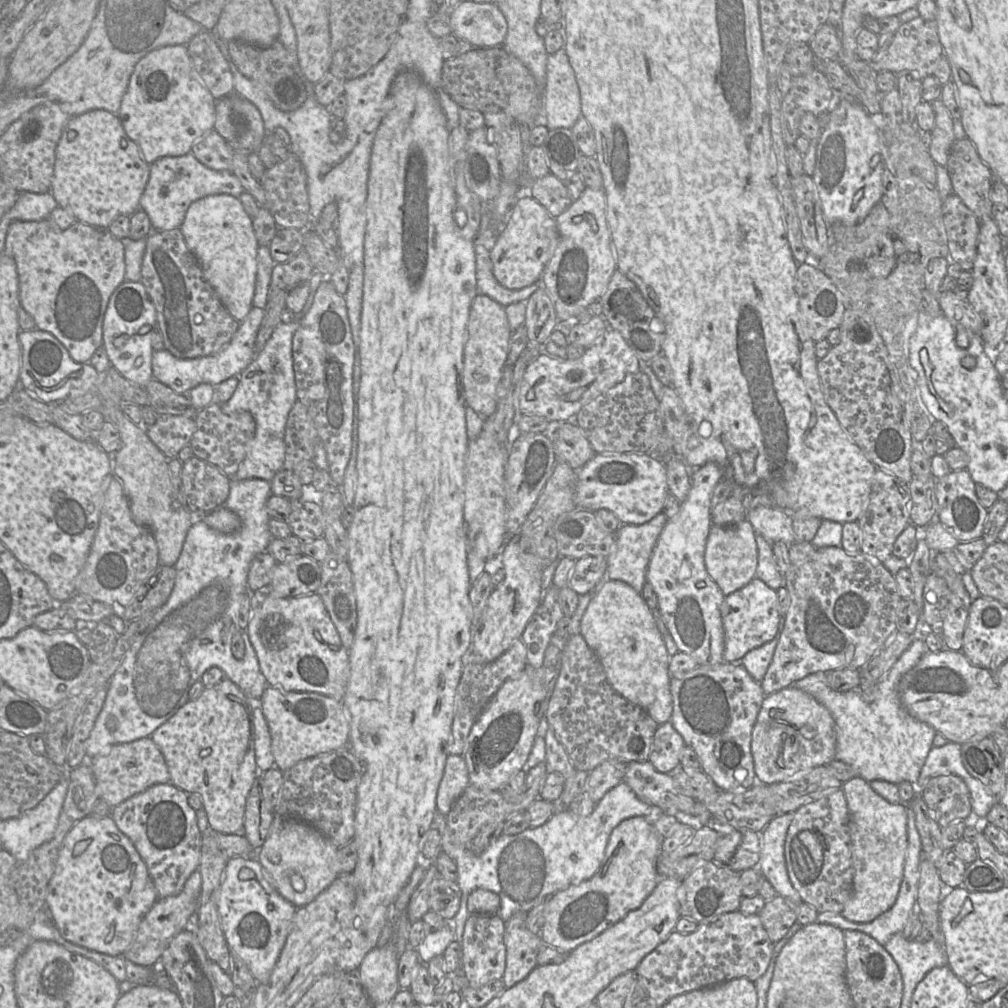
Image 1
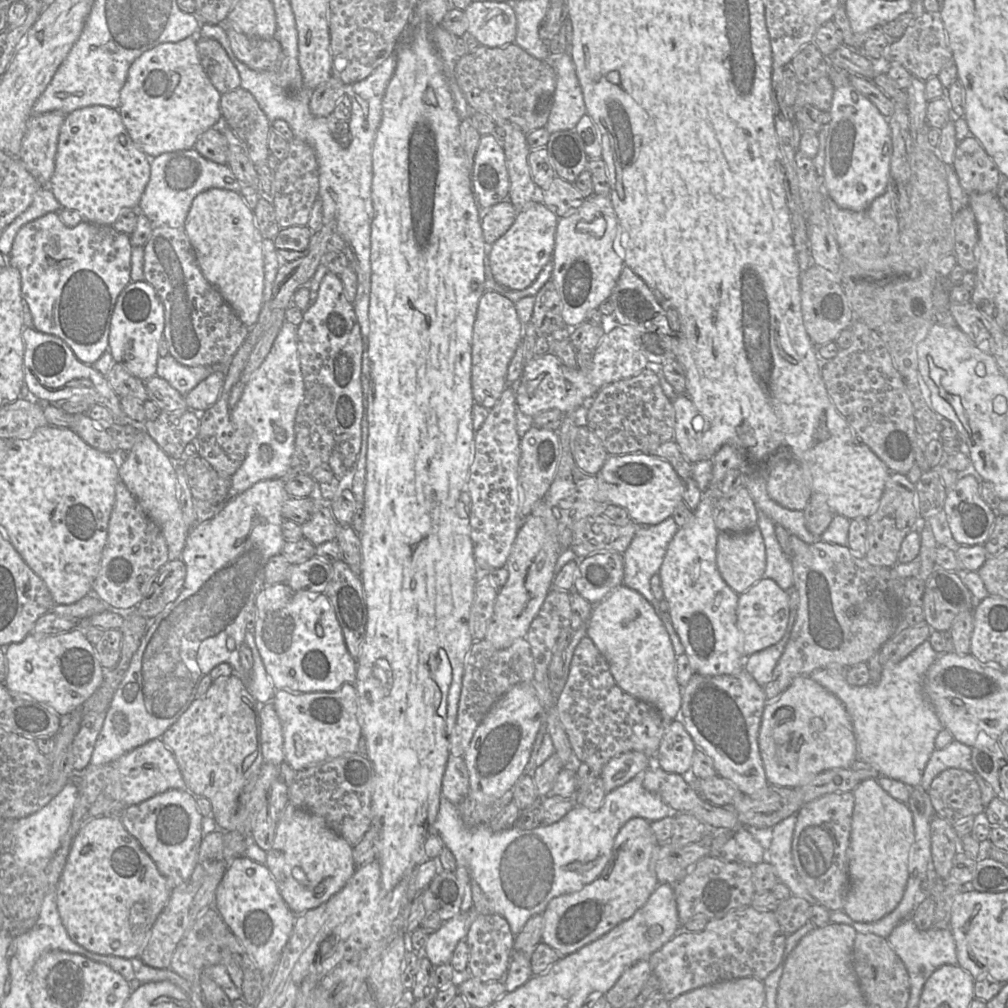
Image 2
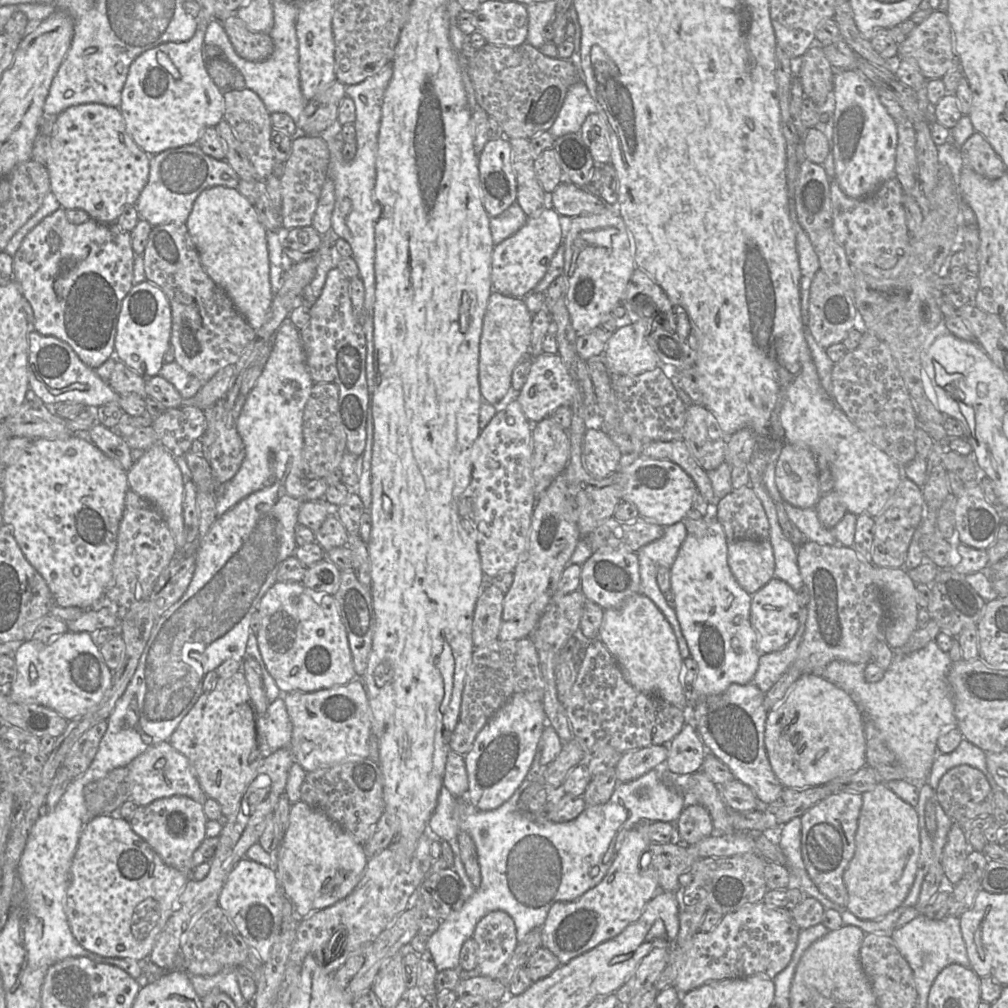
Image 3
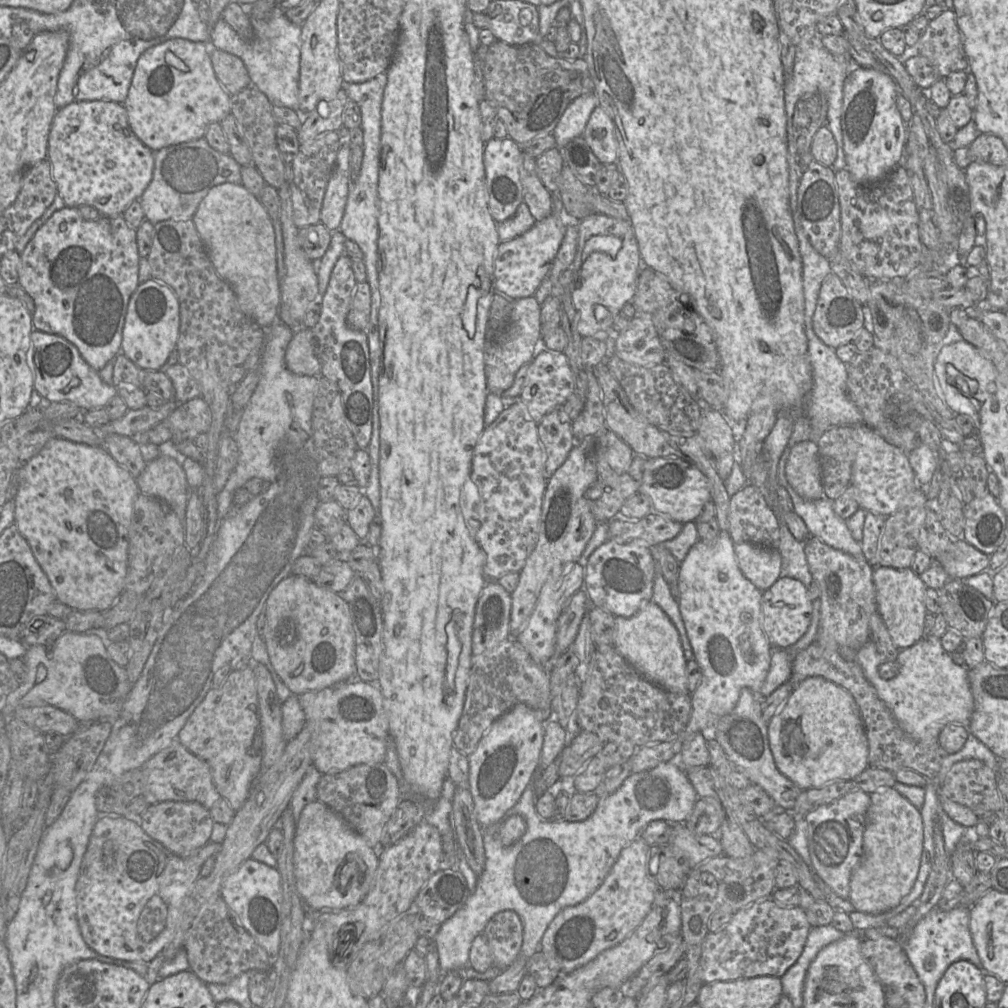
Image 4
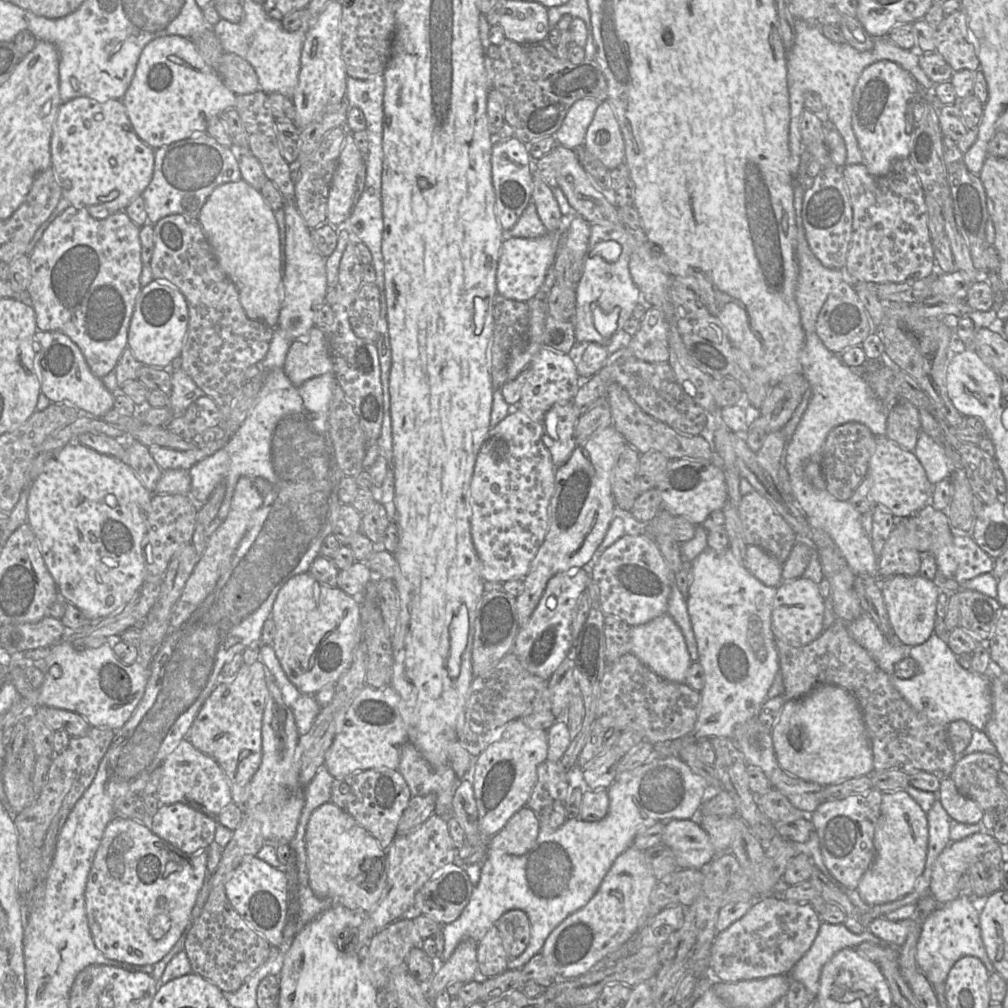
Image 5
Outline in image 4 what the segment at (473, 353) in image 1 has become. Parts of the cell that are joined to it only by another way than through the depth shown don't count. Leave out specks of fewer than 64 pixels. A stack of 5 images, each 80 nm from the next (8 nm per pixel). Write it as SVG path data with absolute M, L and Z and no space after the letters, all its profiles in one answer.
M534 296L513 301L513 309L506 328L485 349L485 376L489 393L502 395L514 382L517 371L532 361L541 347L541 305Z

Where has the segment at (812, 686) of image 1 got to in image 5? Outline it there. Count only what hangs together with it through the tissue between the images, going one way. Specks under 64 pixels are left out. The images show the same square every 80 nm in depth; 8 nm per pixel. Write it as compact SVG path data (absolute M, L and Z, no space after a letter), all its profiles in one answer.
M934 634L926 642L911 647L909 657L918 663L918 673L908 679L891 675L890 682L915 710L924 713L932 723L948 725L955 720L965 720L973 731L984 729L992 712L993 675L964 669L948 644Z

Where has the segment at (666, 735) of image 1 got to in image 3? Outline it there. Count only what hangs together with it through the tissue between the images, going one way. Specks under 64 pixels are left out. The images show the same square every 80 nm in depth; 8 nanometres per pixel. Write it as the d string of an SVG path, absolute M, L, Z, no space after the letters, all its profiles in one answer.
M685 723L681 731L667 744L667 770L672 774L691 774L701 769L706 747L696 729Z

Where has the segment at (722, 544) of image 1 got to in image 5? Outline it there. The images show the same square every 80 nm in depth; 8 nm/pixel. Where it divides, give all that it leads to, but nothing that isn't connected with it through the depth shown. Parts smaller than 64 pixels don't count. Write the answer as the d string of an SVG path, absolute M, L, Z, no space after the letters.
M747 545L743 566L763 584L777 587L782 580L782 564L770 553Z

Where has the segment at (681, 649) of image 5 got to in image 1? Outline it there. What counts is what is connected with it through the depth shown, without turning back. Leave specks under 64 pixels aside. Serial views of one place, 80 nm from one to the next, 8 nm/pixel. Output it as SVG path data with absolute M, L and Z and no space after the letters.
M603 580L593 593L596 594L581 619L580 634L598 657L610 685L622 697L644 709L659 725L669 722L673 712L670 655L651 610L640 593L619 580Z

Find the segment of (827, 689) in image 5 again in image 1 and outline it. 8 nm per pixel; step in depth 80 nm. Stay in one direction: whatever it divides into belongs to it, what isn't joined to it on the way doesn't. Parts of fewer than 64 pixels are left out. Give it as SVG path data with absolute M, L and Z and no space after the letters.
M790 686L766 695L752 730L751 752L757 783L773 784L788 781L811 768L835 760L836 732L831 713L813 696Z

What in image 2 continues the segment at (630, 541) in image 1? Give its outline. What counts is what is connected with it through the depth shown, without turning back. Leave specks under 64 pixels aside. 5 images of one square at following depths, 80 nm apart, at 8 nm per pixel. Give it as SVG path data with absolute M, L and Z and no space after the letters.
M672 517L656 525L642 526L623 553L623 585L644 596L657 614L660 602L651 591L650 580L654 574L658 573L668 545L678 529Z

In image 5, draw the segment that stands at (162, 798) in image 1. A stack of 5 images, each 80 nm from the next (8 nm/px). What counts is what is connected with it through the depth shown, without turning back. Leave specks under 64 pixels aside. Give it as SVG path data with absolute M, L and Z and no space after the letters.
M181 804L161 805L149 829L159 838L192 855L214 841L216 819Z

